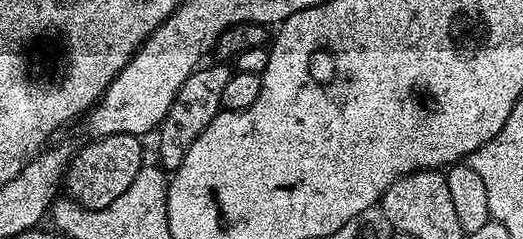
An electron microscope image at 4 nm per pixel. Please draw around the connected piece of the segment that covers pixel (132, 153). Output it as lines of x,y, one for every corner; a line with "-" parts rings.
107,135
101,139
93,138
91,142
81,151
79,148
73,154
72,160
68,163
68,172
64,175
62,187
67,198
74,200
78,205
86,209
106,209
110,201
118,201
118,197
122,197
122,193
126,193
126,189
134,185
134,177
138,177
140,168
145,166
144,147
140,144
143,142
134,135

